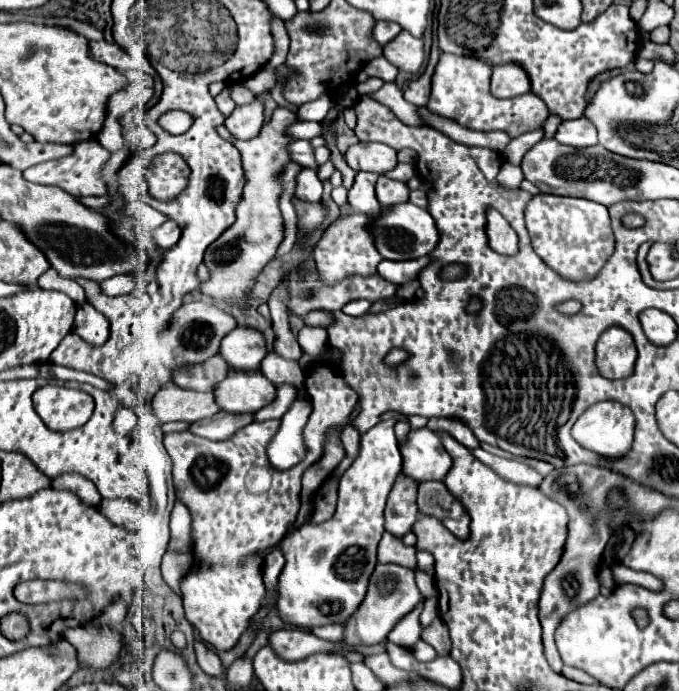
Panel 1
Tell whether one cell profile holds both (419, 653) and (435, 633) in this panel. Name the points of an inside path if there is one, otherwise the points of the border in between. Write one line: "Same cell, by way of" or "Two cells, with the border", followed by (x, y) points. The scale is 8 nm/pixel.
Two cells, with the border (421, 639), (429, 643), (429, 645), (432, 645), (432, 647), (434, 647), (435, 651), (437, 652), (437, 656)

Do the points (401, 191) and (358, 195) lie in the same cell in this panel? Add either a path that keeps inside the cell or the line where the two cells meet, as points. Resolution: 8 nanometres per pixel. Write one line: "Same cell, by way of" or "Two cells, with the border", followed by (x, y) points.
Two cells, with the border (379, 176), (375, 186), (375, 194), (383, 209)

